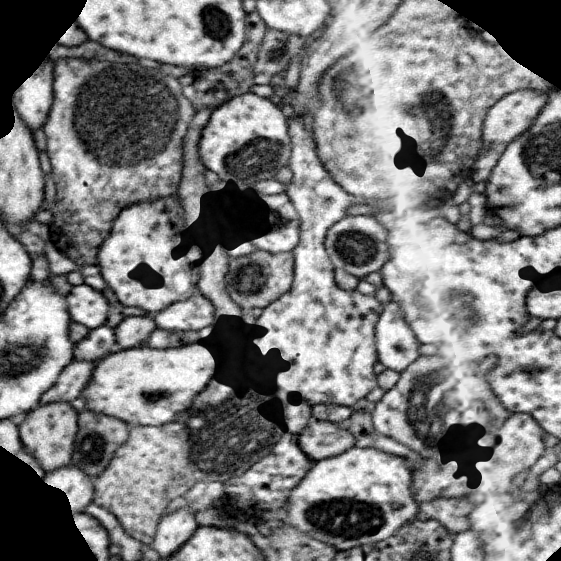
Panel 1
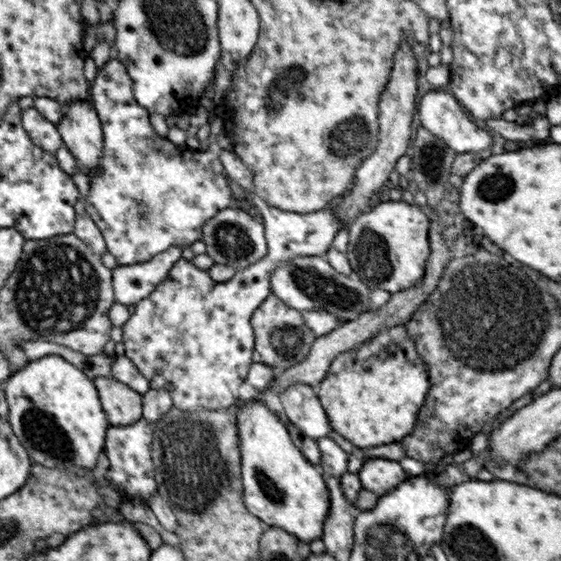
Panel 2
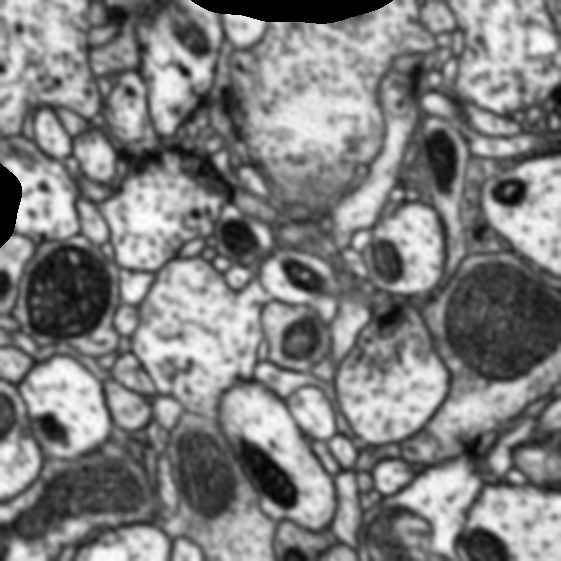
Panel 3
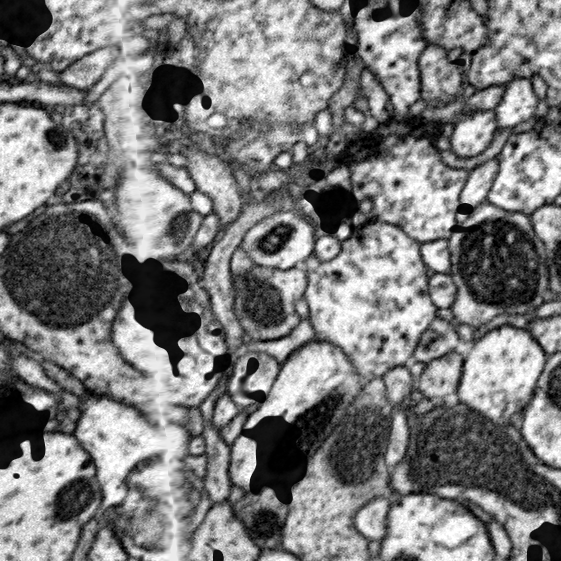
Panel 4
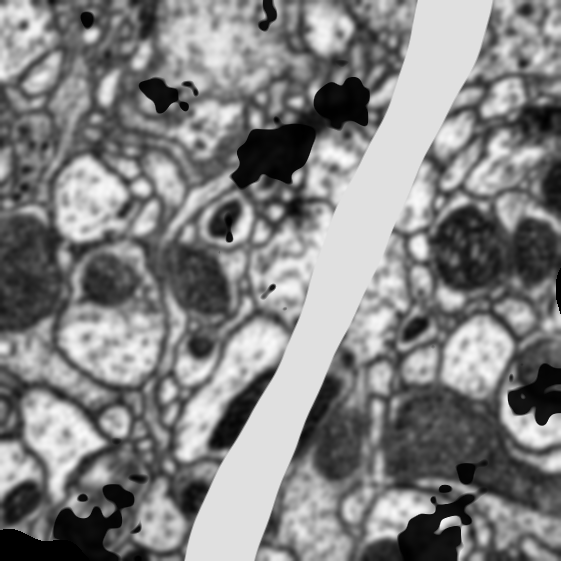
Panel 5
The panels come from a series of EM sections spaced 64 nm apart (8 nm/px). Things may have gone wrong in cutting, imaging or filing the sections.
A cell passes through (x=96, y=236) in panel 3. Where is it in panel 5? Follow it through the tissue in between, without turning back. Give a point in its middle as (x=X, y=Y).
(x=452, y=175)

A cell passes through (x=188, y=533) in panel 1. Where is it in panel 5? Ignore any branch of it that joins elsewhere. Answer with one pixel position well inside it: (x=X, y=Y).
(x=354, y=504)

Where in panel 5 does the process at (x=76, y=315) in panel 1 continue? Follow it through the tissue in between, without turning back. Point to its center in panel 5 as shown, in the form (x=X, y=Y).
(x=116, y=422)

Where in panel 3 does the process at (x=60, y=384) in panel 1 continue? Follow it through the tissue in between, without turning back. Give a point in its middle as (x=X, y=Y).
(x=348, y=518)

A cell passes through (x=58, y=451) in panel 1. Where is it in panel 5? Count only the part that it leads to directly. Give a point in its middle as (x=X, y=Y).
(x=158, y=524)

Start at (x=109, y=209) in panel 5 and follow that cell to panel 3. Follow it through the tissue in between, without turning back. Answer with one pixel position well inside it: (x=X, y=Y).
(x=407, y=254)

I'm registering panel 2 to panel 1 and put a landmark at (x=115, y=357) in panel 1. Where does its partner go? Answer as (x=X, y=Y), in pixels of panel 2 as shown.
(x=326, y=493)

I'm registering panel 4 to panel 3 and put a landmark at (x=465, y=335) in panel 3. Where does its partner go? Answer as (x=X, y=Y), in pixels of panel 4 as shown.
(x=100, y=284)

